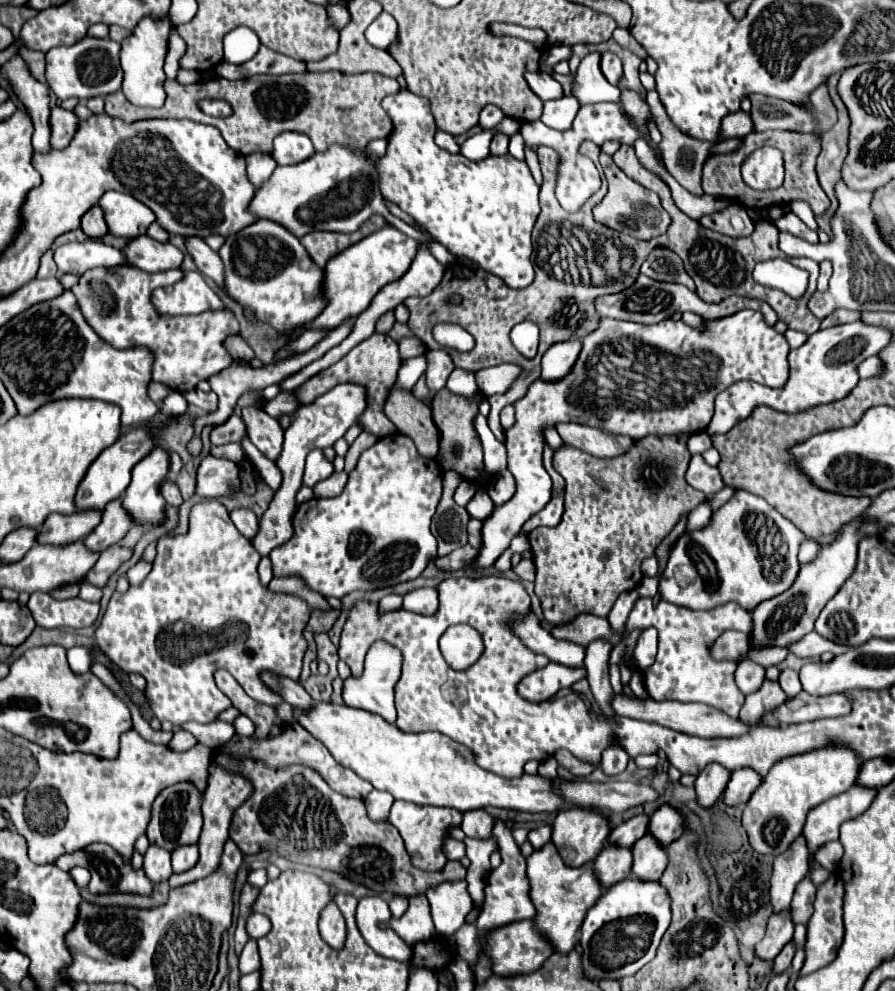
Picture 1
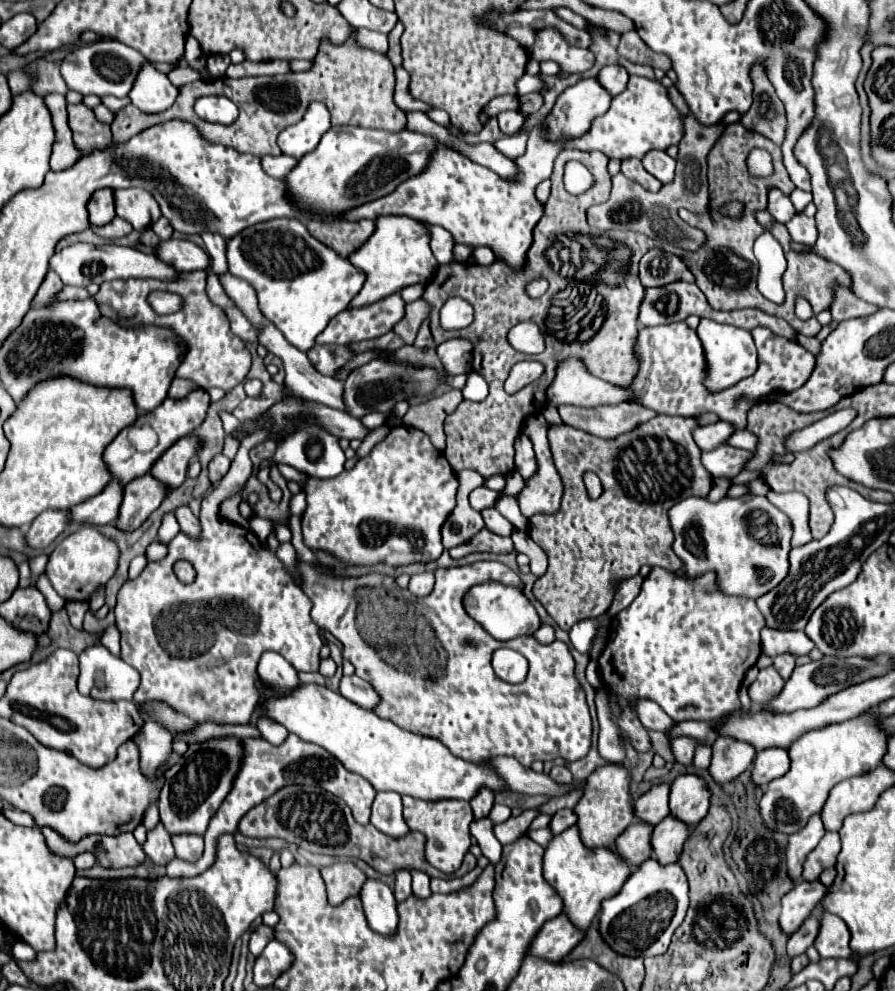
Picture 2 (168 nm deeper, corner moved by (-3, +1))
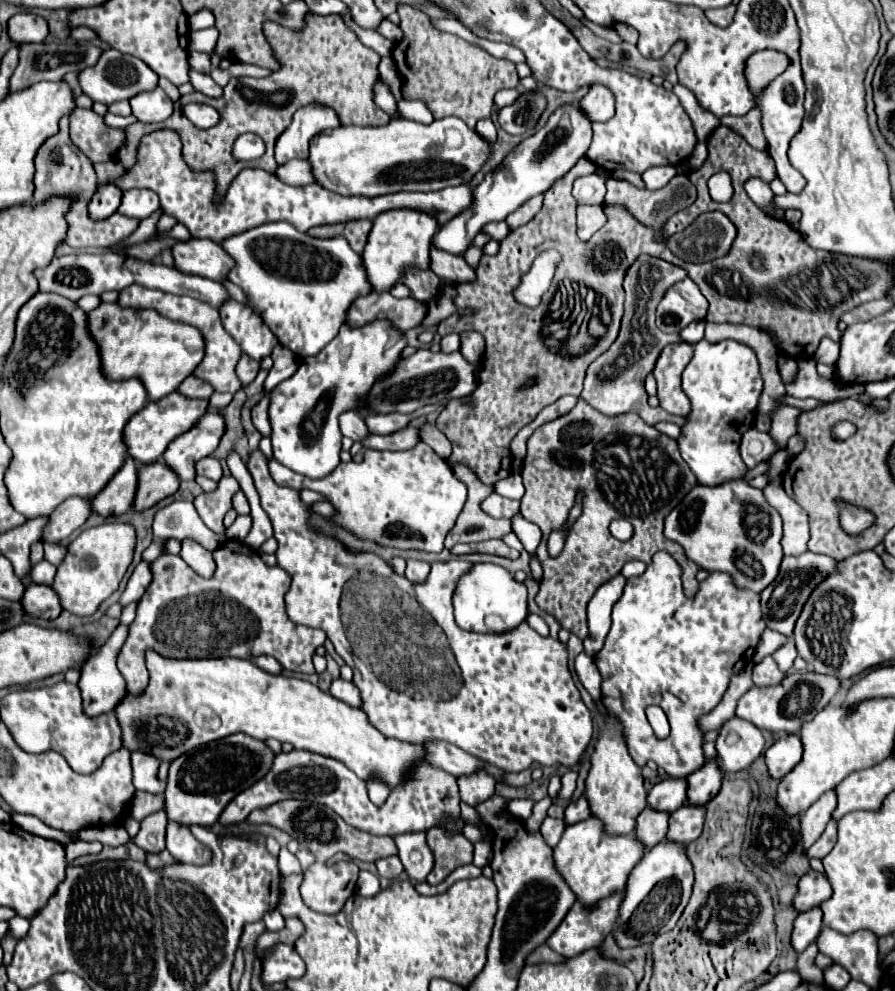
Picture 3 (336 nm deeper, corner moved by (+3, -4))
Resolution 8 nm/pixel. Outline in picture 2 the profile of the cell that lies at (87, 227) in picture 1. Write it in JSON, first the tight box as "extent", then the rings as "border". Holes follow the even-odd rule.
{"extent":[88,189,116,227],"border":[[[102,189],[94,193],[94,197],[88,201],[88,217],[90,225],[94,227],[104,227],[116,217],[112,189]]]}

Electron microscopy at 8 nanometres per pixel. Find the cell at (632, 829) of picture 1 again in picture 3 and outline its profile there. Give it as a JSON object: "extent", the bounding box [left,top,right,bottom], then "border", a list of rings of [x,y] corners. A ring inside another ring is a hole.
{"extent":[648,778,686,812],"border":[[[668,778],[658,782],[648,794],[648,806],[656,806],[656,810],[674,812],[686,802],[686,778]]]}

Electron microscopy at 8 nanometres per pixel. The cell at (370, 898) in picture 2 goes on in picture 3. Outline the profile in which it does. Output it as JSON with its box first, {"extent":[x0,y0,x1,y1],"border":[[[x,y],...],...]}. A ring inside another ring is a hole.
{"extent":[358,870,380,896],"border":[[[360,870],[360,878],[358,878],[358,892],[362,896],[372,896],[376,892],[380,892],[380,882],[378,876],[374,876],[368,870]]]}

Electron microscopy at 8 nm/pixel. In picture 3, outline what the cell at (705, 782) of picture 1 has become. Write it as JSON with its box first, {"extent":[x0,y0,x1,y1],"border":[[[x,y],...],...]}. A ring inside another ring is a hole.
{"extent":[716,716,764,772],"border":[[[734,716],[722,726],[716,748],[720,768],[724,772],[740,772],[764,752],[764,736],[758,726]]]}

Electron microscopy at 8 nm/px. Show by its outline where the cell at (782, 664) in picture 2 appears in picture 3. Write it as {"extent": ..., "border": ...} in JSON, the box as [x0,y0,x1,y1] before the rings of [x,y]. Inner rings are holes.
{"extent":[772,638,796,672],"border":[[[790,638],[784,646],[780,646],[780,648],[772,654],[772,658],[778,662],[780,670],[788,672],[788,670],[792,668],[792,664],[794,664],[794,658],[796,658],[796,646],[794,646],[794,640]]]}

